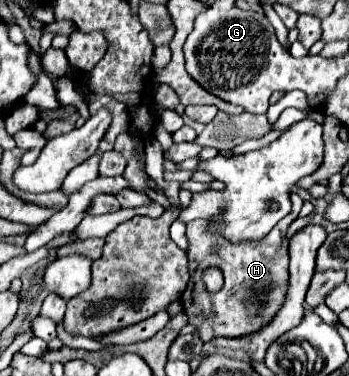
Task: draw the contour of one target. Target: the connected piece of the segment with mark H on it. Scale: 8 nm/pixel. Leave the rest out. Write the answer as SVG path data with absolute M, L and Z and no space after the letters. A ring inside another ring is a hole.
M298 194L290 196L292 200L292 212L288 216L284 216L284 220L280 220L280 224L276 224L276 228L272 228L272 232L268 232L268 236L264 236L264 240L250 240L248 244L228 244L228 240L224 240L224 236L216 236L216 232L204 232L204 220L192 220L186 224L186 236L190 240L188 244L188 260L190 260L190 282L186 286L186 290L180 296L180 304L184 308L184 312L188 312L190 324L198 326L198 334L204 342L216 338L216 336L244 336L250 332L260 330L262 326L266 326L274 314L280 310L284 296L286 296L286 288L288 288L288 240L286 240L286 228L298 218L300 208L304 204L304 200ZM206 268L220 268L224 274L224 286L212 294L206 290L206 284L202 280L202 272Z

